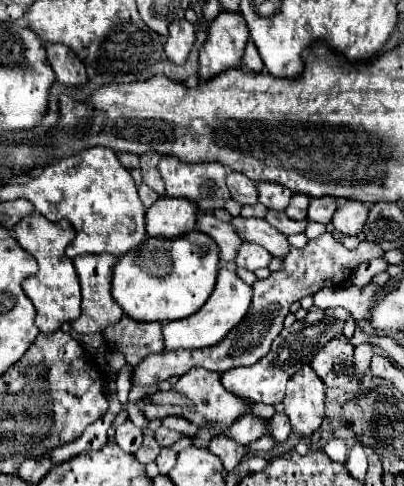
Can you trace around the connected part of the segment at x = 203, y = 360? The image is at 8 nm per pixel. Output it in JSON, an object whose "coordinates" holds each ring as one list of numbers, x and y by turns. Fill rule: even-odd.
{"coordinates":[[322,233,318,239,310,239,302,249,290,247,288,255,282,261,282,267,278,271,272,271,266,279,258,279,252,285,254,297,246,317,218,345,212,345,210,349,174,349,174,351,154,353,134,369,132,383,152,387,154,383,168,379,170,375,180,377,194,367,204,367,208,371,224,373,226,369,232,367,254,365,270,351,274,337,278,337,278,333,284,329,284,319,290,313,290,305,294,301,300,301,306,295,314,295,324,287,338,287,346,283,358,263,372,257,382,257,382,253,384,251,378,251,376,245,370,245,370,241,362,241,356,249,350,251,342,243,338,243,332,237,332,233]]}

